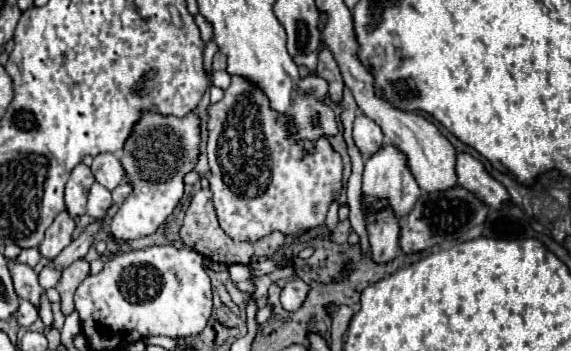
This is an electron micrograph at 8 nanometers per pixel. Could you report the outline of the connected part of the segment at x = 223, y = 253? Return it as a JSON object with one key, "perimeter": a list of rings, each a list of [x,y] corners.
{"perimeter":[[[200,190],[194,194],[188,210],[186,210],[186,216],[184,216],[184,224],[180,228],[180,236],[182,236],[182,242],[188,244],[190,248],[194,248],[196,252],[200,252],[202,256],[208,256],[210,260],[216,260],[216,262],[222,262],[222,264],[250,264],[252,258],[272,258],[280,248],[282,244],[286,242],[284,234],[280,232],[274,232],[270,234],[270,238],[262,238],[258,242],[242,242],[242,244],[236,244],[218,224],[218,218],[216,218],[216,212],[214,212],[214,206],[212,206],[212,192],[210,190]]]}

